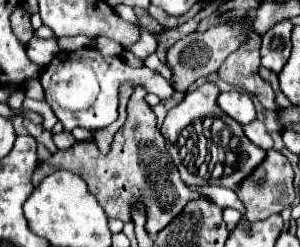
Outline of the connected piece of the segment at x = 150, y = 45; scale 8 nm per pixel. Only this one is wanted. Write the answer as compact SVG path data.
M143 30L143 36L139 38L139 44L135 44L135 48L129 48L133 54L137 54L139 58L147 58L147 56L151 56L151 54L155 54L155 50L157 50L157 40L147 32L147 30Z

